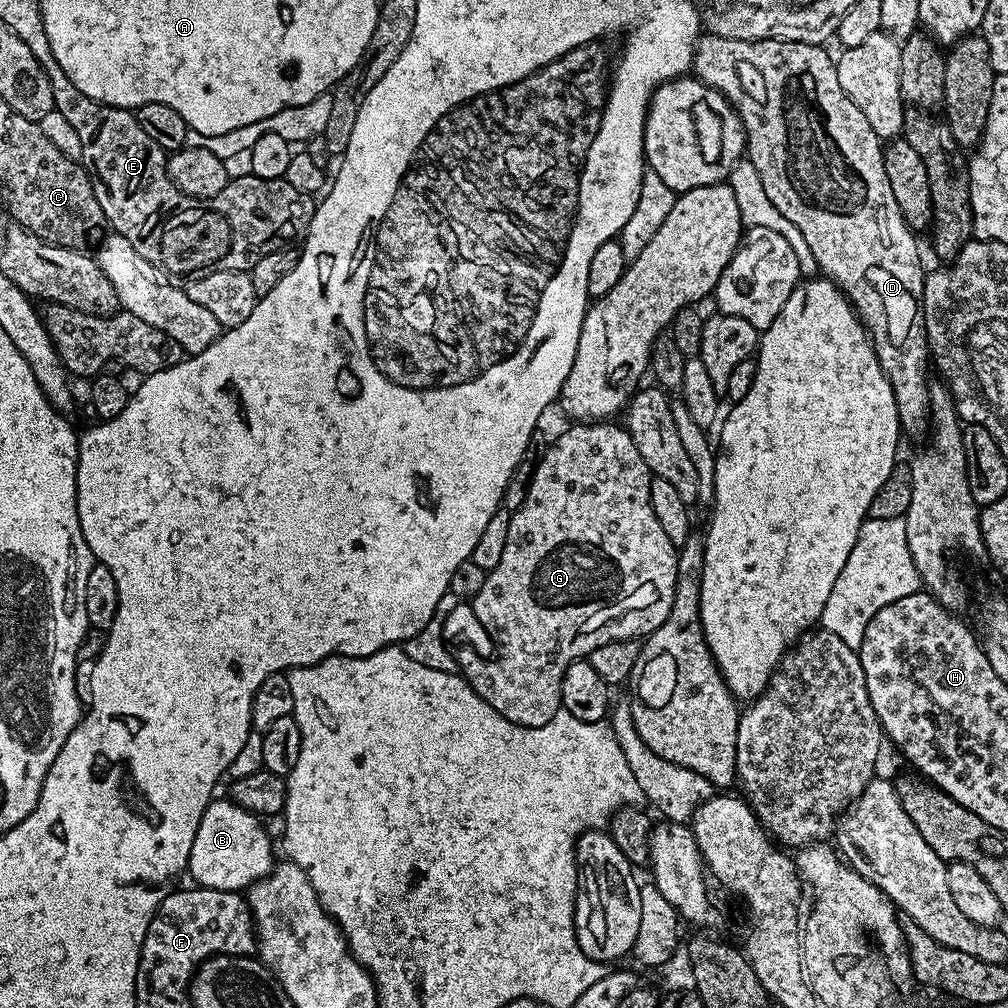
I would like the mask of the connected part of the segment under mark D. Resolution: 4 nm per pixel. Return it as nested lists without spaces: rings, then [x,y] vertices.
[[[711,34],[701,35],[696,41],[696,52],[692,56],[691,71],[695,79],[701,80],[708,88],[717,88],[719,92],[727,98],[732,109],[740,115],[740,121],[744,127],[744,138],[746,141],[746,159],[754,164],[758,170],[758,175],[762,180],[763,189],[766,190],[767,197],[792,222],[798,226],[810,251],[817,259],[819,271],[827,279],[831,280],[852,303],[857,316],[863,322],[864,328],[868,331],[868,339],[871,340],[874,350],[878,354],[878,362],[894,390],[894,402],[898,406],[898,418],[900,427],[905,433],[916,436],[919,432],[927,433],[930,428],[930,398],[928,390],[930,379],[928,380],[928,366],[930,370],[930,332],[924,328],[924,277],[926,267],[920,261],[920,248],[916,245],[914,232],[904,220],[902,211],[898,208],[897,199],[894,198],[890,188],[889,179],[886,178],[886,169],[883,162],[884,149],[882,141],[874,130],[870,130],[870,122],[866,122],[866,114],[850,102],[842,90],[842,85],[838,83],[838,70],[833,53],[828,53],[827,47],[818,44],[807,44],[806,42],[786,42],[785,40],[759,40],[758,42],[742,42],[738,38],[718,38]]]

